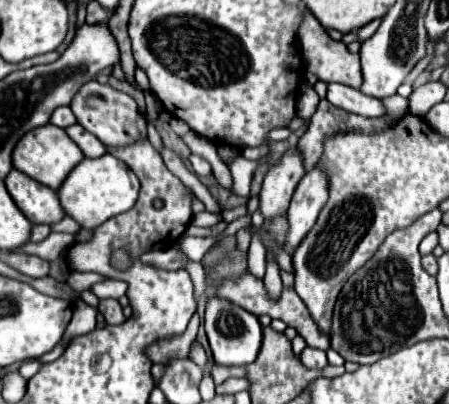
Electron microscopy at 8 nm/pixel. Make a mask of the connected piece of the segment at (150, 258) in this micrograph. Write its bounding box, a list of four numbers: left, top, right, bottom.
[142,249,184,269]

